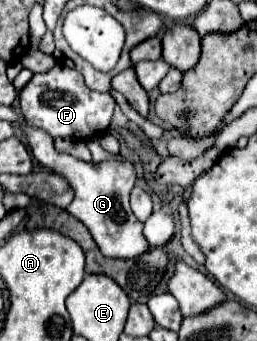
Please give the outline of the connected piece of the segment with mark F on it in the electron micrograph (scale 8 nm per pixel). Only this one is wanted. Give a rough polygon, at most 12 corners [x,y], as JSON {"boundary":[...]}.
{"boundary":[[73,68],[33,74],[19,94],[27,126],[91,140],[115,100]]}

